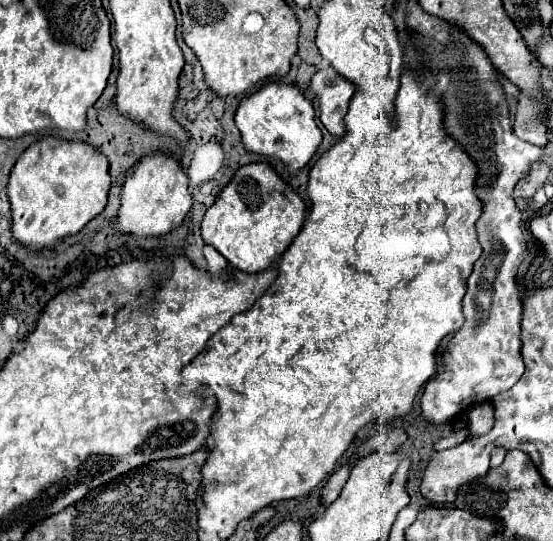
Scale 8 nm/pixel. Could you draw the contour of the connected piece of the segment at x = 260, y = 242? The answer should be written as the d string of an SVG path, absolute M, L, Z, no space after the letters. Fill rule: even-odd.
M247 164L239 168L233 180L221 190L213 206L205 212L201 236L221 252L227 262L247 274L271 268L285 248L293 242L305 222L303 200L271 170L267 164ZM243 192L243 196L241 196Z

